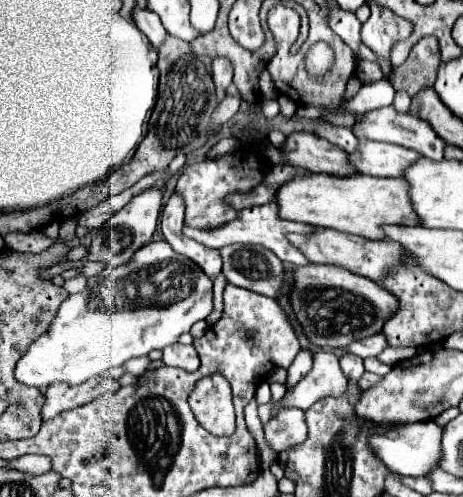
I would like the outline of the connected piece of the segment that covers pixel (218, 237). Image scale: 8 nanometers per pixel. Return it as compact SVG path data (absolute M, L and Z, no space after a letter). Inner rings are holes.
M271 202L271 204L263 204L263 206L253 206L253 208L245 208L239 212L239 218L235 218L233 222L227 222L225 226L221 228L215 228L215 230L197 230L197 228L183 228L183 234L187 238L193 238L209 248L223 248L223 246L231 246L231 244L261 244L263 248L271 250L277 254L279 260L283 262L291 262L295 266L305 266L307 264L307 258L299 252L299 248L295 248L289 240L287 240L287 234L289 232L297 232L297 234L311 234L315 232L317 228L315 226L307 226L307 224L301 224L301 222L289 222L289 220L283 220L279 218L279 210L277 210L277 204Z

